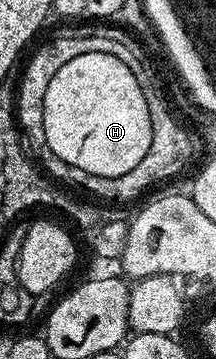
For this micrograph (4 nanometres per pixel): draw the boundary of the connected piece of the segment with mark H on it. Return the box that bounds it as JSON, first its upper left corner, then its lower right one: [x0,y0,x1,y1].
[46,54,152,174]

